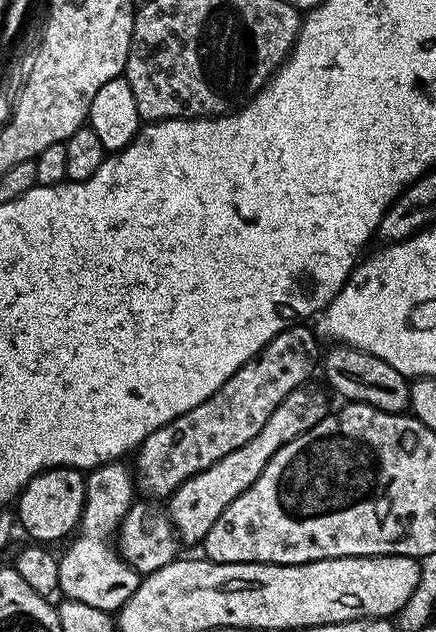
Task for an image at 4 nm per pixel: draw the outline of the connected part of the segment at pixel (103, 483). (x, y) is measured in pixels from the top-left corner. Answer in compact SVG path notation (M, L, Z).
M121 462L104 464L92 469L85 476L85 509L81 515L79 531L68 541L69 549L63 554L60 553L59 556L60 595L66 600L84 602L86 606L95 606L95 610L103 610L110 614L116 613L128 602L143 579L142 573L136 572L111 543L111 538L118 535L123 518L129 513L129 507L135 502L135 476L123 465L124 463Z

